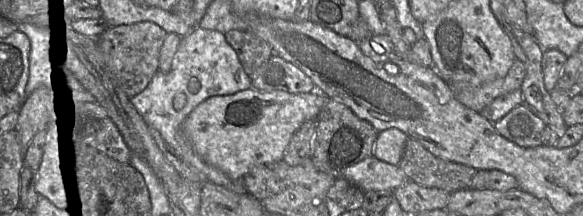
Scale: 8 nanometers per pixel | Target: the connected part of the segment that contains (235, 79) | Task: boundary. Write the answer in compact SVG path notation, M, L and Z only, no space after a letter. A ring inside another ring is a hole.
M197 26L181 38L171 70L168 73L158 70L149 85L132 97L131 102L145 123L157 129L175 152L189 165L200 171L208 181L236 193L246 193L246 188L241 181L232 180L223 171L208 164L196 153L183 131L183 124L188 115L209 97L230 95L249 89L252 87L251 79L223 33ZM179 93L186 94L187 104L182 110L175 110L173 100Z

